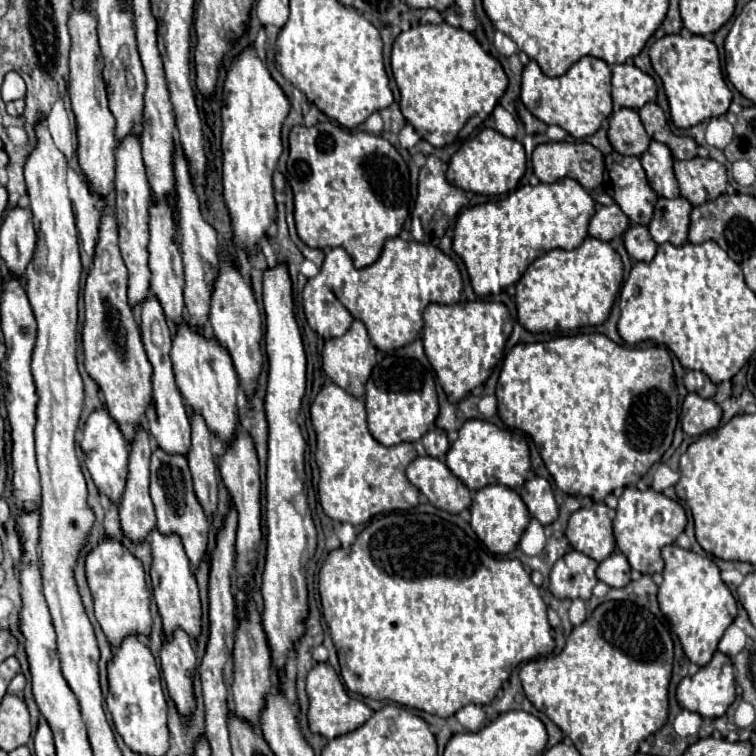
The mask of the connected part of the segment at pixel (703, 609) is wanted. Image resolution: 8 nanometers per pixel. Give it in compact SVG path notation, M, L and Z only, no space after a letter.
M668 545L662 549L662 559L664 583L658 589L660 611L670 619L672 631L678 635L686 657L698 667L704 667L710 663L718 641L738 613L736 601L730 589L722 583L716 563L712 563L708 557L696 555L694 551L682 549L678 545Z

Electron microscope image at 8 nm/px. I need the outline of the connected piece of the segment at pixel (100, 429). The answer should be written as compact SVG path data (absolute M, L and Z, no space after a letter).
M100 407L92 411L92 415L86 419L82 429L82 441L80 447L86 455L84 463L98 487L100 493L108 495L114 503L120 501L120 495L126 485L126 473L128 473L128 443L118 427L118 423L108 415L106 407Z

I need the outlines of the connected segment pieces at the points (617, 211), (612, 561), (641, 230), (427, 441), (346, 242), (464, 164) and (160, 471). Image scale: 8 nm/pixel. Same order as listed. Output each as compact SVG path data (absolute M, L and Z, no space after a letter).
M618 205L598 207L594 217L590 219L588 235L594 239L600 239L600 241L612 241L614 237L620 237L628 225L630 225L630 221Z
M614 551L598 565L596 577L610 587L626 587L630 583L630 565L620 551Z
M642 225L628 227L628 231L624 233L624 247L634 261L644 261L644 263L650 263L658 249L658 245L652 241L648 233L648 227Z
M432 427L420 441L422 441L422 445L430 457L444 459L446 451L448 451L448 439L446 439L446 433L442 429Z
M334 121L316 123L314 127L296 125L292 127L288 141L290 159L286 163L286 181L294 193L298 237L312 249L344 247L356 269L372 265L380 257L384 243L400 235L400 229L410 215L410 173L406 161L386 139L364 131L350 133Z
M482 129L476 137L470 137L466 143L462 143L462 147L452 155L448 163L446 179L458 189L494 197L514 191L524 171L526 171L526 157L522 143L504 137L494 129Z
M160 447L154 449L150 463L150 497L156 507L156 517L158 517L156 527L162 533L178 533L190 563L198 565L208 545L208 519L192 489L192 477L184 455L170 455Z

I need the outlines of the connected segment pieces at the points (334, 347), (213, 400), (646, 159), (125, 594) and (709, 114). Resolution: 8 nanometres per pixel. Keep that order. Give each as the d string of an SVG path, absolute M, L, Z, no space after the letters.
M354 321L352 327L336 339L326 341L324 351L322 351L322 369L324 373L344 391L348 391L352 397L362 399L366 393L366 381L372 373L372 367L376 365L376 349L370 343L370 337L366 333L366 327L362 321Z
M184 321L180 323L180 327L176 327L170 357L174 365L176 385L186 403L194 411L200 411L210 431L214 431L224 443L228 443L236 433L236 421L238 421L236 419L238 379L232 367L232 357L228 355L228 351L224 351L224 345L216 337L198 333L188 321Z
M652 141L650 147L646 149L646 153L640 157L640 161L646 171L648 183L656 191L656 195L666 197L666 199L674 199L680 195L678 183L676 183L676 177L672 171L674 157L664 143Z
M102 537L86 557L86 579L94 597L96 619L112 647L118 647L126 635L150 635L150 591L140 559L136 559L120 541Z
M666 35L658 39L648 53L656 75L664 83L664 91L670 103L670 119L676 127L688 129L728 111L732 93L722 77L718 49L712 41L702 35Z

